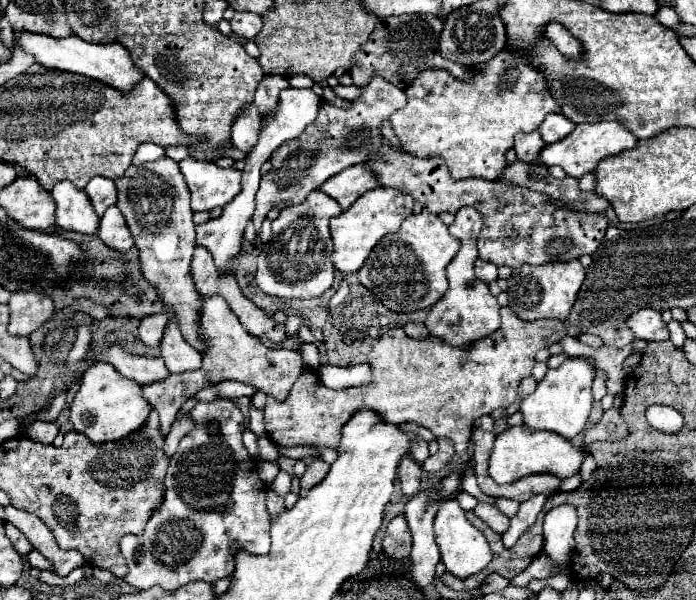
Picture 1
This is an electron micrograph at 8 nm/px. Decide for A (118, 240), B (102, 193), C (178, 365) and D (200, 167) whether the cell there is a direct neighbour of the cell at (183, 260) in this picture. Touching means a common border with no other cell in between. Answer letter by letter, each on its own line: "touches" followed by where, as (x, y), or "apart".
A: touches (126, 223)
B: touches (116, 191)
C: touches (180, 329)
D: touches (186, 186)

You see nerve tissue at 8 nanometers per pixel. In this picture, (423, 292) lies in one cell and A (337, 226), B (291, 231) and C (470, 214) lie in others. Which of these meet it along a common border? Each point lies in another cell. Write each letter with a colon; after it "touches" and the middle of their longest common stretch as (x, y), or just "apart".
A: touches (383, 237)
B: apart
C: touches (448, 265)

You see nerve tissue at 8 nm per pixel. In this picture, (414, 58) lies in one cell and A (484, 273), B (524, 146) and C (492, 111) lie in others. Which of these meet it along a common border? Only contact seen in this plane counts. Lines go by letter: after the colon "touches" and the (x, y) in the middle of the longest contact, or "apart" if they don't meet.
A: apart
B: apart
C: touches (444, 70)

